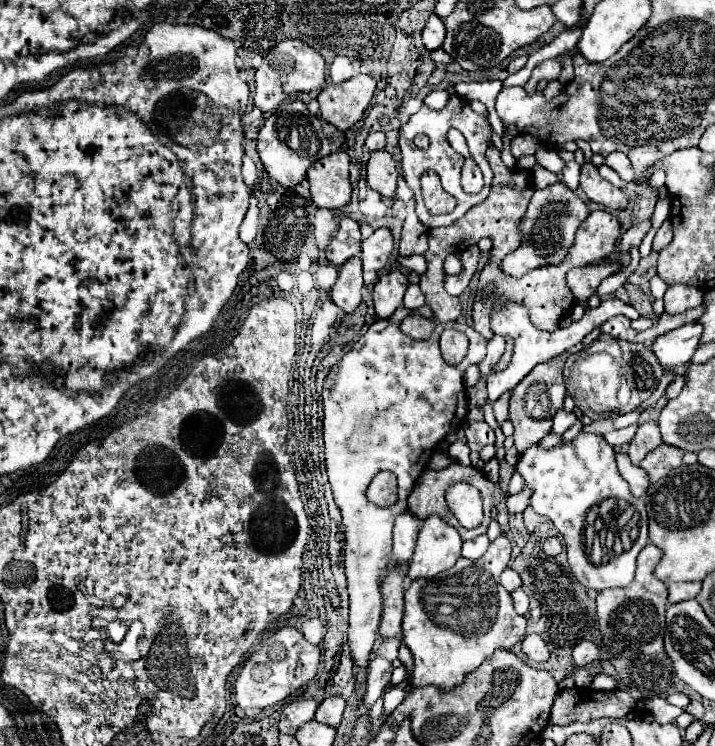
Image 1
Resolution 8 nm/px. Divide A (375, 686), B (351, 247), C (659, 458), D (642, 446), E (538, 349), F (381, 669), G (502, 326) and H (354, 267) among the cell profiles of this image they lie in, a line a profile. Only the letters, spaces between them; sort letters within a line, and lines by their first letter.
A F
B
C
D
E G
H

